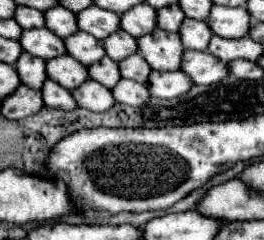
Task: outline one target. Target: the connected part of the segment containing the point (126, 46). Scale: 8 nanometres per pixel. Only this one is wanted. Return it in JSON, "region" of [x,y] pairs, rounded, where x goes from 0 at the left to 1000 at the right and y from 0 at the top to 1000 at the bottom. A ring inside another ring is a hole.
{"region":[[[466,125],[436,133],[428,150],[413,150],[413,167],[390,167],[390,192],[398,192],[398,217],[420,250],[473,250],[481,233],[511,225],[527,200],[519,200],[519,167],[489,142],[473,142]]]}

